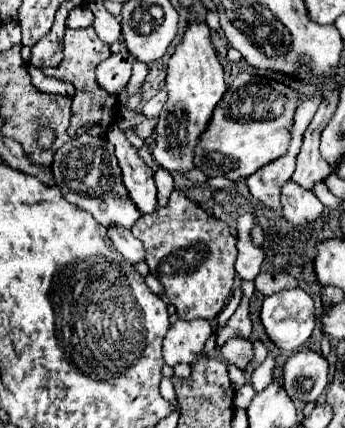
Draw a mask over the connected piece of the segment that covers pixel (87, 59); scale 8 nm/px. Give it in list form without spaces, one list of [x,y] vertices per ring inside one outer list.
[[[68,28],[64,36],[64,58],[58,68],[44,68],[42,72],[46,76],[58,78],[62,82],[68,82],[74,86],[72,96],[72,118],[70,118],[70,138],[78,138],[80,134],[94,134],[104,138],[110,130],[110,126],[118,120],[120,108],[118,108],[118,96],[106,92],[96,82],[96,66],[110,56],[110,46],[102,42],[94,28]]]

